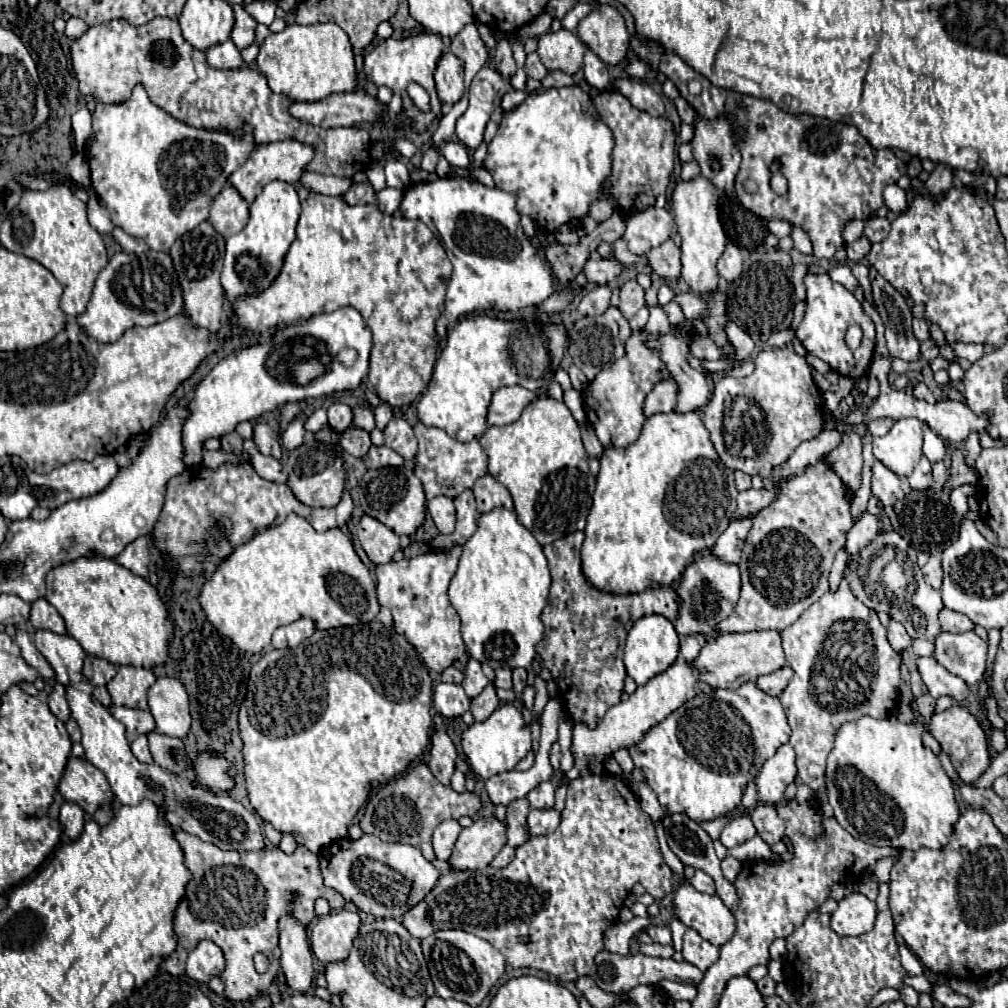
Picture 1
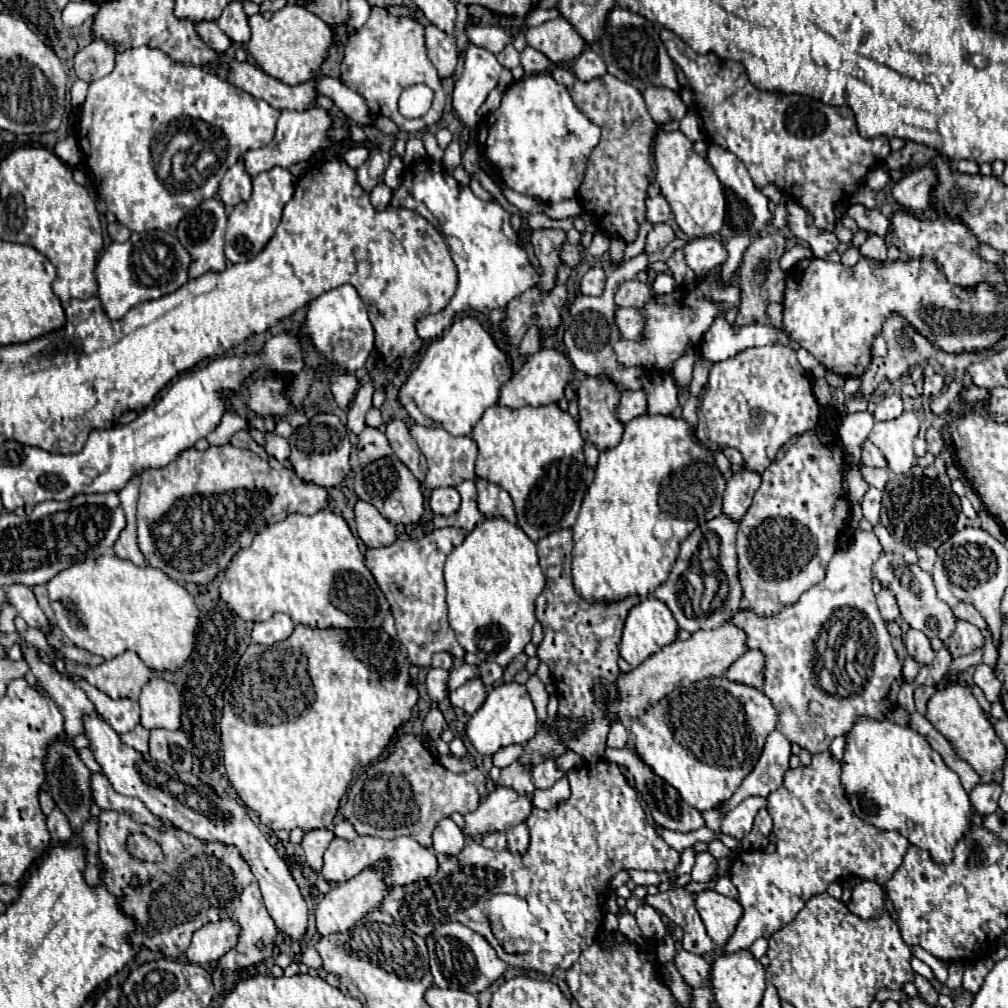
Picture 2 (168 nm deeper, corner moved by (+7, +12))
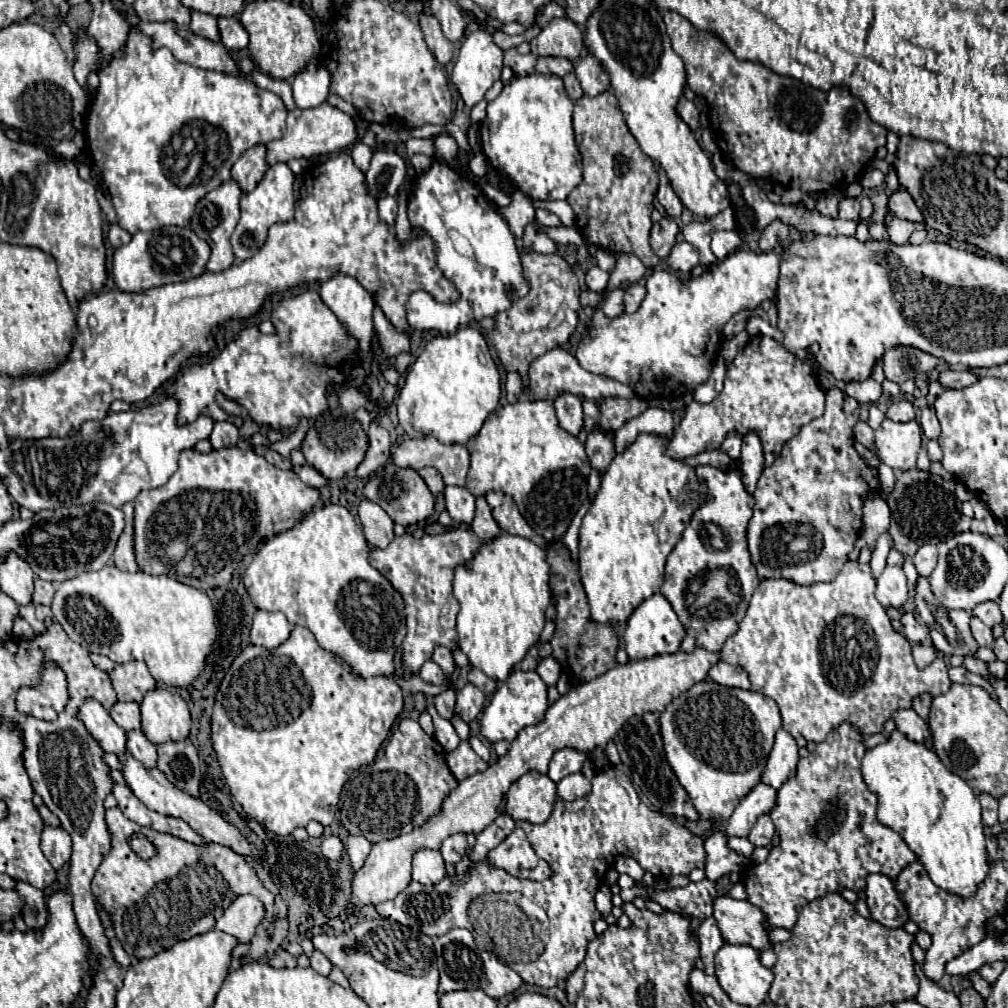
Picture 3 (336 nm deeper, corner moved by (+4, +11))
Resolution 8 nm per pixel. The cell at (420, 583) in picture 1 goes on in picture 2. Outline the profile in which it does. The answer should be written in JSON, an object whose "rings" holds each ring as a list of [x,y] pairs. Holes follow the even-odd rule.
{"rings":[[[444,527],[428,533],[420,541],[396,539],[392,545],[366,551],[366,567],[392,605],[398,639],[406,647],[408,659],[418,667],[430,667],[430,659],[436,651],[446,651],[452,657],[464,657],[464,649],[460,647],[454,631],[448,625],[442,567],[450,551],[460,545],[466,535],[468,531],[460,527]]]}

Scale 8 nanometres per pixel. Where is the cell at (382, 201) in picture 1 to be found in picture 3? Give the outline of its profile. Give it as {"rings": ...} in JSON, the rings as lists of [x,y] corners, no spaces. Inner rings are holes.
{"rings":[[[393,196],[379,198],[377,200],[377,206],[379,206],[381,220],[385,220],[385,224],[393,224],[395,222],[395,216],[397,216],[397,202],[395,202],[395,198]]]}

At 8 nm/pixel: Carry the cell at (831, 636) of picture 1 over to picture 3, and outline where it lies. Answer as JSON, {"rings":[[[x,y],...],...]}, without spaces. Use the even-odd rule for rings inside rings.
{"rings":[[[845,562],[843,570],[837,574],[835,582],[833,584],[813,584],[809,588],[801,588],[793,582],[787,582],[787,580],[763,580],[759,584],[759,588],[755,590],[753,594],[753,600],[747,608],[747,614],[745,618],[739,622],[739,630],[729,636],[729,640],[723,644],[721,648],[721,658],[729,664],[739,664],[747,670],[749,678],[751,678],[751,686],[753,690],[773,698],[781,710],[781,718],[783,718],[783,730],[787,730],[791,736],[803,736],[807,742],[823,742],[827,738],[827,734],[837,728],[839,724],[843,722],[849,722],[851,726],[855,726],[857,732],[861,732],[863,736],[869,736],[869,734],[877,734],[877,732],[883,732],[883,724],[901,708],[911,708],[911,700],[919,694],[925,694],[929,692],[931,696],[937,696],[937,694],[943,694],[949,690],[951,686],[951,680],[949,680],[949,672],[947,672],[947,666],[941,658],[937,658],[937,672],[933,672],[933,668],[927,668],[927,670],[919,670],[913,662],[913,656],[911,656],[911,644],[905,640],[903,634],[895,632],[893,626],[891,626],[891,620],[885,612],[885,608],[877,602],[875,598],[875,578],[873,578],[873,572],[871,572],[871,566],[869,564],[861,564],[861,562]]]}

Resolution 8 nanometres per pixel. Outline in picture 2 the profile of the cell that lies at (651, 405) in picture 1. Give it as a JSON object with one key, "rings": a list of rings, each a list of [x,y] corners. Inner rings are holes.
{"rings":[[[624,391],[620,397],[620,405],[616,409],[616,419],[620,419],[622,423],[632,421],[634,417],[646,415],[646,397],[644,391]]]}

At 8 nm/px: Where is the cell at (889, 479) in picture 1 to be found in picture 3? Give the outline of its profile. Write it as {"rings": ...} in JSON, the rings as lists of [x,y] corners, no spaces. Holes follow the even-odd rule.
{"rings":[[[857,422],[857,426],[853,428],[853,432],[855,432],[855,440],[857,440],[857,442],[861,442],[865,448],[873,450],[875,440],[873,440],[873,430],[869,428],[869,424],[865,424],[865,422]]]}

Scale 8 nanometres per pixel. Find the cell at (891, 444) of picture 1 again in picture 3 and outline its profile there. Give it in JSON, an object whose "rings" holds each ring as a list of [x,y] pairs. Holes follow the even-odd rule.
{"rings":[[[885,418],[875,430],[875,446],[881,462],[893,470],[911,470],[921,448],[921,426],[915,420],[893,422]]]}

